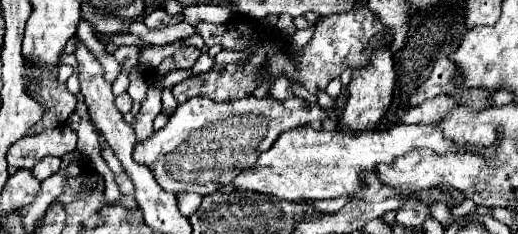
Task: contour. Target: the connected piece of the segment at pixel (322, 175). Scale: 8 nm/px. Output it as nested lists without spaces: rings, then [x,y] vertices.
[[[397,125],[385,131],[363,131],[361,135],[355,133],[341,133],[341,131],[315,131],[311,127],[297,127],[291,131],[281,133],[281,137],[273,143],[273,147],[255,161],[255,165],[243,169],[229,185],[223,185],[219,193],[231,193],[231,191],[255,191],[263,195],[273,195],[283,201],[295,201],[295,199],[331,199],[341,197],[349,193],[357,193],[361,189],[361,171],[375,171],[379,163],[393,163],[395,157],[401,157],[409,149],[417,147],[429,147],[437,153],[445,153],[449,147],[449,141],[441,137],[441,131],[435,125]]]

